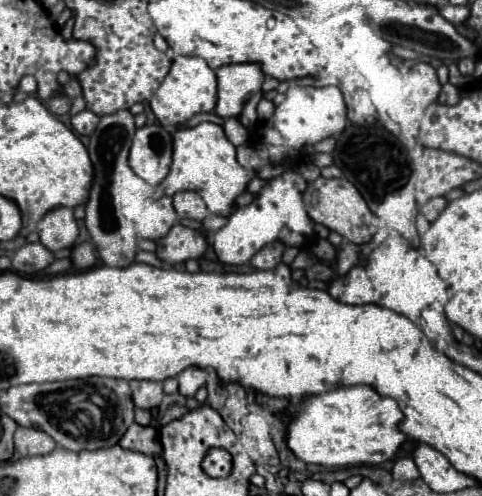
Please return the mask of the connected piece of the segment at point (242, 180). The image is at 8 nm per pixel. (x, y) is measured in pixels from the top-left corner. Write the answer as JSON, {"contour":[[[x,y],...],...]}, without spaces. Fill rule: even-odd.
{"contour":[[[200,123],[196,127],[180,127],[172,135],[172,167],[168,177],[156,187],[158,195],[174,195],[178,191],[196,191],[210,213],[230,215],[234,199],[246,189],[248,173],[236,161],[236,147],[226,139],[222,127]]]}

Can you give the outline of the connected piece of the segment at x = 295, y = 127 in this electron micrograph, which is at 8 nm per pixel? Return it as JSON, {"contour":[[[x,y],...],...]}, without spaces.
{"contour":[[[290,83],[286,91],[286,99],[280,105],[276,105],[274,115],[270,117],[268,123],[282,133],[286,147],[290,151],[290,159],[296,159],[304,145],[316,145],[322,139],[328,139],[344,131],[346,105],[342,99],[342,91],[338,87],[302,87]]]}

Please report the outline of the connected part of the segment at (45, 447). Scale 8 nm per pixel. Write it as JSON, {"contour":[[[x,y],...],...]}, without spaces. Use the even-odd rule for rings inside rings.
{"contour":[[[26,427],[16,429],[14,445],[16,445],[16,451],[22,457],[26,457],[26,455],[46,455],[56,447],[56,443],[50,435],[46,435],[40,429],[26,429]]]}

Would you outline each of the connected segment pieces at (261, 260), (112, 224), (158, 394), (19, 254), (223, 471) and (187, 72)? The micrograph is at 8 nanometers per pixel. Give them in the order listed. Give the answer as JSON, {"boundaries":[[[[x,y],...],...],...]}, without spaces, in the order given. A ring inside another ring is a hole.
{"boundaries":[[[[270,243],[266,247],[262,247],[254,257],[252,257],[252,267],[256,269],[274,269],[280,259],[282,259],[282,251],[284,251],[284,245],[282,243]]],[[[118,111],[112,115],[106,115],[100,119],[96,131],[90,137],[88,143],[88,153],[90,161],[94,167],[94,179],[90,187],[90,195],[86,201],[86,229],[98,249],[100,259],[110,265],[124,269],[134,263],[134,255],[138,251],[138,235],[136,227],[130,219],[124,217],[120,199],[114,199],[114,195],[122,189],[122,185],[134,177],[130,165],[128,165],[128,151],[130,151],[130,141],[134,137],[134,117],[130,111]]],[[[130,381],[130,387],[132,387],[132,399],[134,399],[134,405],[140,407],[140,409],[156,409],[160,403],[162,403],[162,383],[156,381]]],[[[24,243],[12,257],[12,269],[22,275],[34,275],[52,263],[52,253],[42,243]]],[[[210,449],[202,461],[202,469],[204,473],[208,473],[210,477],[228,477],[232,471],[232,455],[224,449]]],[[[174,57],[170,73],[150,99],[150,109],[162,127],[186,123],[196,113],[210,113],[216,105],[216,75],[200,57]]]]}

